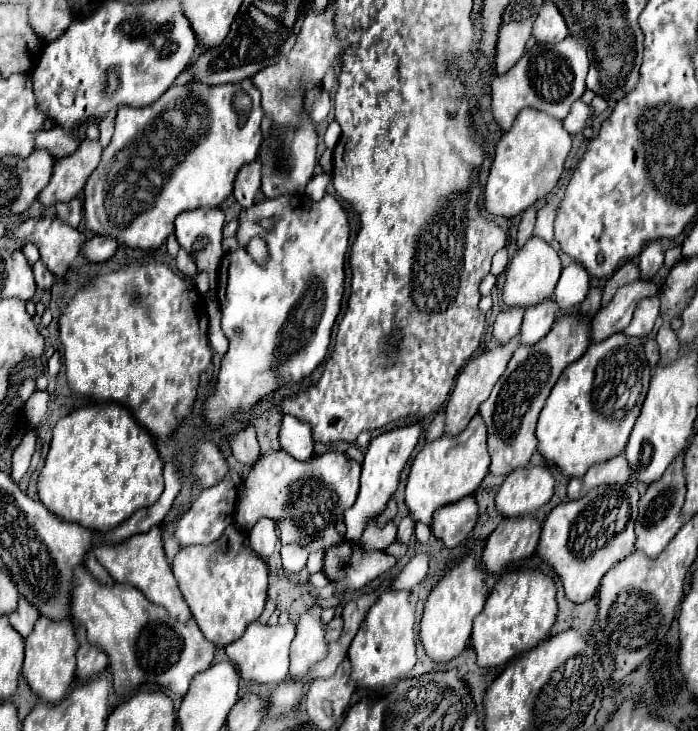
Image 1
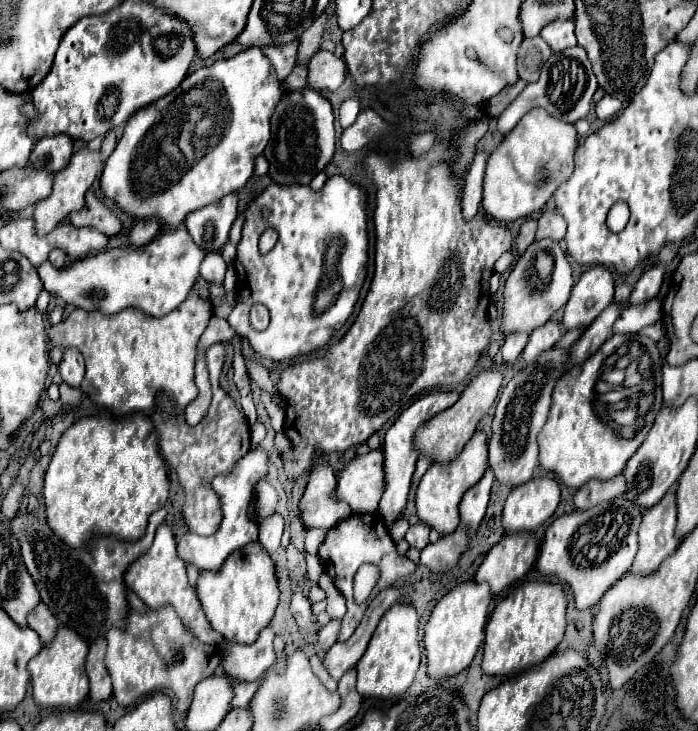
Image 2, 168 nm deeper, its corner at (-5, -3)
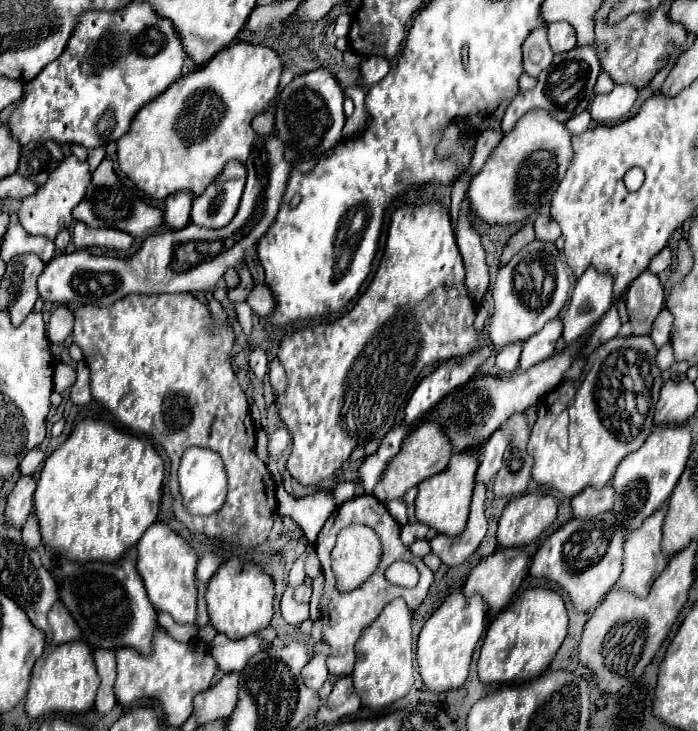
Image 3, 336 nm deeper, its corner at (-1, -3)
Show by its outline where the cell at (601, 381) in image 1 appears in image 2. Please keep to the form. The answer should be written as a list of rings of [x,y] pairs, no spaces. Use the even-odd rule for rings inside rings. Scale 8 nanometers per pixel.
[[[613,334],[605,344],[581,364],[581,372],[571,388],[571,398],[563,404],[559,418],[538,435],[539,464],[561,478],[569,488],[579,488],[591,478],[607,480],[621,474],[627,460],[643,444],[655,414],[661,406],[661,358],[657,344],[643,334]]]

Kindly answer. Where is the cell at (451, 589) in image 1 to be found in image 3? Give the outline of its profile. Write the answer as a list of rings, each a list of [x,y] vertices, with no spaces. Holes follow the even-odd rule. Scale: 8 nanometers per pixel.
[[[455,592],[447,596],[439,610],[425,622],[417,640],[417,664],[429,692],[459,690],[465,684],[473,650],[485,628],[485,612],[487,606],[483,604],[481,596],[465,598],[463,592]]]

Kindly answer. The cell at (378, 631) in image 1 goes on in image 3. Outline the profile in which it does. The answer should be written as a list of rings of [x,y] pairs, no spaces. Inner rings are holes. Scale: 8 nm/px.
[[[391,600],[379,614],[379,618],[363,630],[357,644],[357,660],[353,670],[355,692],[361,704],[367,708],[383,708],[401,700],[413,686],[413,642],[411,642],[411,612],[405,600]]]

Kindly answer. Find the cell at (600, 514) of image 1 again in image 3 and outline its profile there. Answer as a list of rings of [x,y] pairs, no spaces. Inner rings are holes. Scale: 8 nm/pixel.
[[[603,512],[587,520],[573,518],[543,542],[533,556],[529,574],[557,582],[571,596],[577,612],[591,612],[621,576],[625,538],[627,530],[619,526],[613,512]]]

